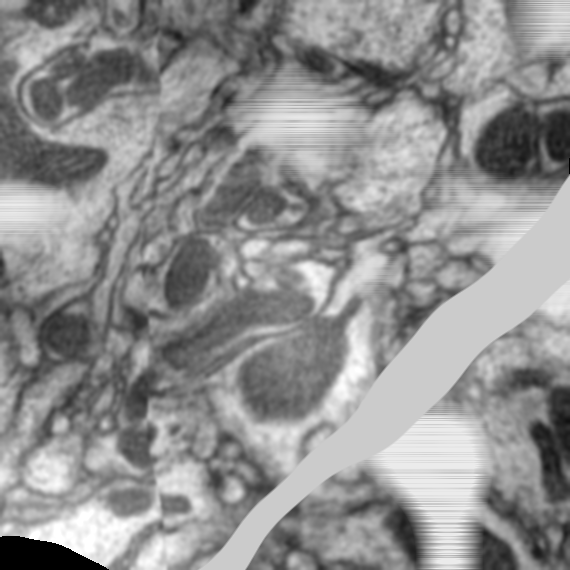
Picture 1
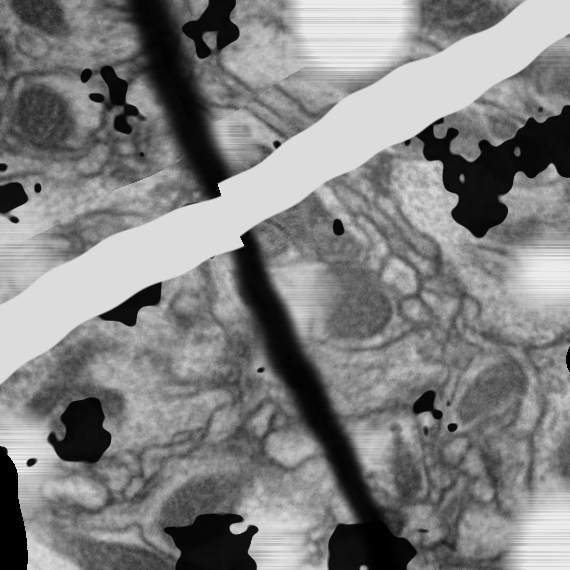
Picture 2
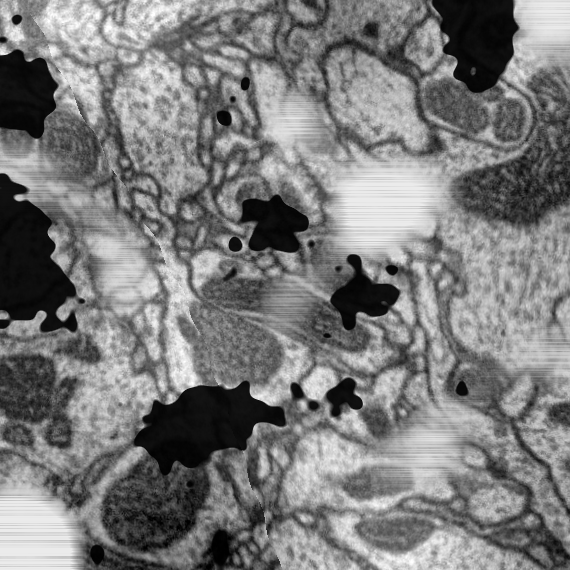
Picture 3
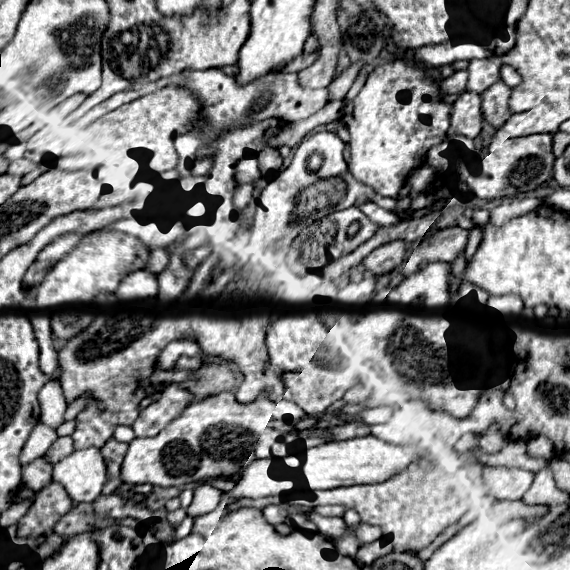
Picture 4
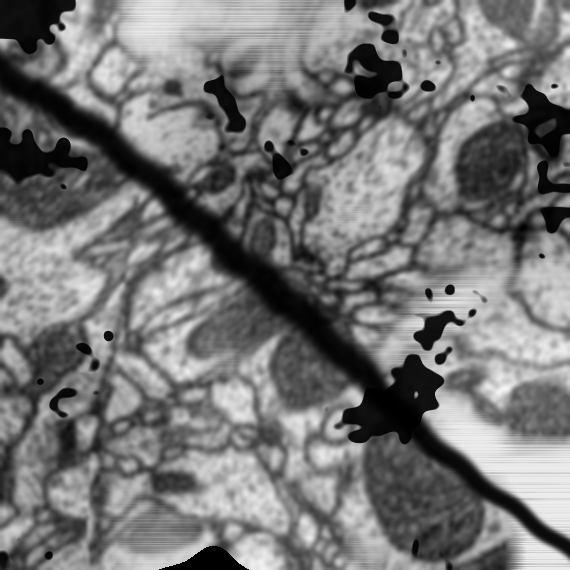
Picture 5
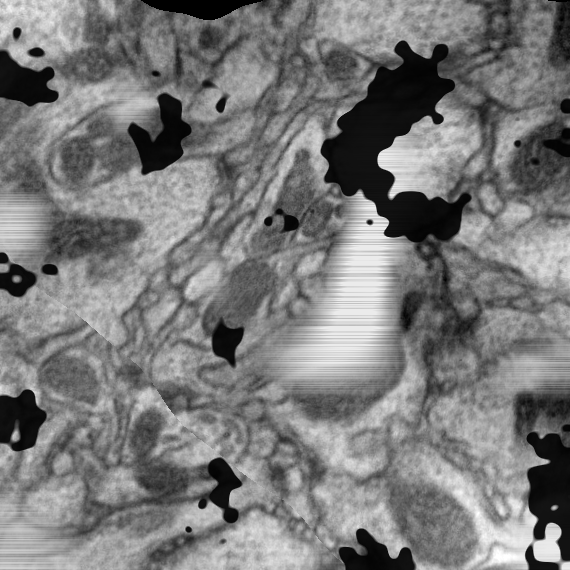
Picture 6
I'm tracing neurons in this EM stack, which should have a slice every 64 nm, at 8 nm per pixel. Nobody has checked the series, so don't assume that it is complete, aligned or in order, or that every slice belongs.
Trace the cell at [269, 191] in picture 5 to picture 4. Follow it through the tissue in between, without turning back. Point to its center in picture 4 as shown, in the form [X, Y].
[400, 115]

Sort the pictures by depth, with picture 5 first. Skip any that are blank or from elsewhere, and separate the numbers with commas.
5, 3, 1, 6, 2, 4

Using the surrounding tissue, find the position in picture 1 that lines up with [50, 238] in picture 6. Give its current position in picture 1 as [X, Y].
[32, 165]

